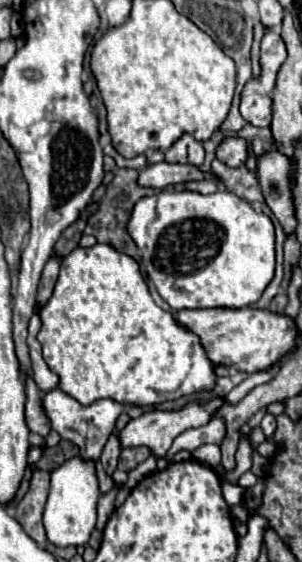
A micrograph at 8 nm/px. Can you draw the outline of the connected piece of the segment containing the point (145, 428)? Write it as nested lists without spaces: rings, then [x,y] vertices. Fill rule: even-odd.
[[[212,397],[212,399],[206,399],[206,401],[190,401],[190,403],[186,403],[182,409],[178,409],[178,411],[162,411],[162,409],[148,411],[148,413],[140,415],[138,419],[132,419],[132,421],[120,431],[122,447],[138,447],[138,445],[150,447],[152,453],[158,457],[158,469],[164,469],[164,467],[168,465],[166,459],[164,459],[164,455],[166,455],[166,451],[170,449],[172,441],[174,441],[180,433],[184,433],[186,429],[206,425],[206,423],[222,409],[224,403],[226,403],[226,399],[222,399],[222,397]]]

